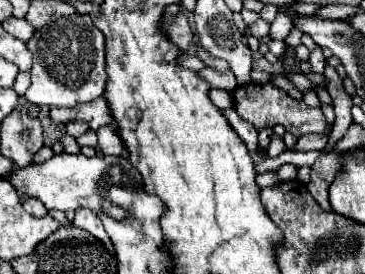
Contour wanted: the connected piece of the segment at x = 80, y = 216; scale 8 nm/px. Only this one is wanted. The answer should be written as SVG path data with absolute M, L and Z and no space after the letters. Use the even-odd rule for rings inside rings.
M77 208L77 210L75 210L75 220L73 220L73 224L75 224L77 228L89 230L89 232L91 232L95 238L99 238L105 246L113 246L113 244L109 242L107 232L103 230L103 224L99 222L99 216L97 216L95 212L91 212L89 208Z

